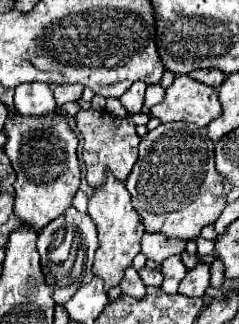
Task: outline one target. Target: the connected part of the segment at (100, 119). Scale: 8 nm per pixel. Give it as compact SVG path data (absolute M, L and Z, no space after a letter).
M82 109L76 115L76 125L84 137L84 163L86 163L86 181L92 189L98 189L104 185L106 173L110 171L118 181L126 181L130 175L136 159L138 159L138 143L140 137L136 135L136 127L128 123L126 119L116 119L108 111L96 111L96 109Z

